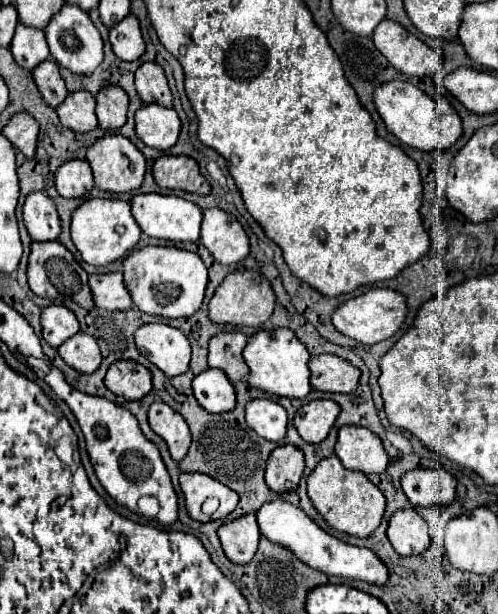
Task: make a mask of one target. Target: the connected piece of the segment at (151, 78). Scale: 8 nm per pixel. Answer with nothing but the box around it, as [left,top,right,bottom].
[135,63,173,107]

